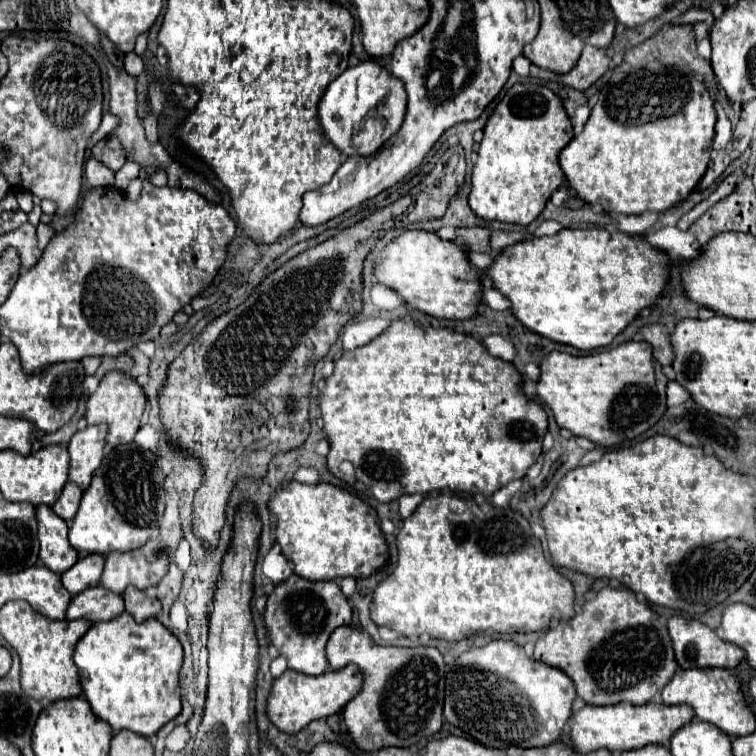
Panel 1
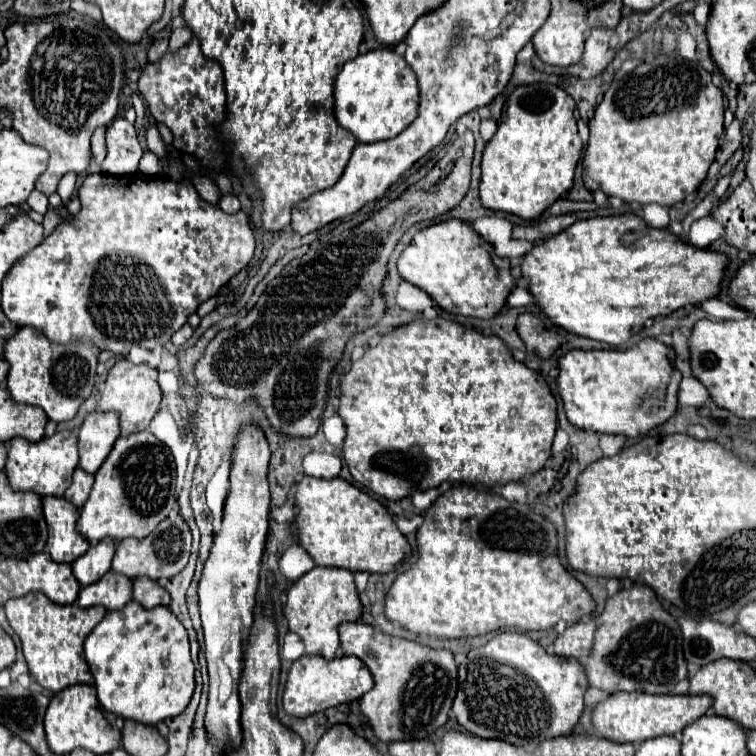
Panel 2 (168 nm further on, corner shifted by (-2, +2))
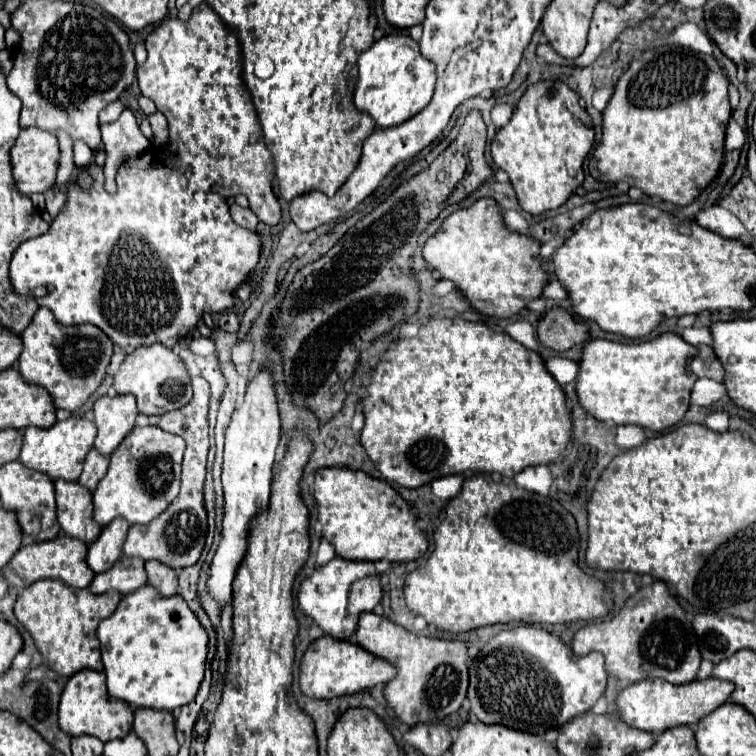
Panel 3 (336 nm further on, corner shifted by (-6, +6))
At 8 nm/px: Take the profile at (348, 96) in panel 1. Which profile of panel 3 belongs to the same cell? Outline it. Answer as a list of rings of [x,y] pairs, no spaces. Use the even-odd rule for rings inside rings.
[[[387,34],[381,40],[377,40],[369,50],[361,52],[357,60],[357,80],[355,80],[355,92],[353,92],[353,102],[359,108],[359,112],[365,112],[373,116],[377,128],[391,128],[397,124],[407,122],[415,114],[419,114],[431,100],[433,88],[435,88],[435,66],[425,60],[419,52],[419,44],[405,34]]]

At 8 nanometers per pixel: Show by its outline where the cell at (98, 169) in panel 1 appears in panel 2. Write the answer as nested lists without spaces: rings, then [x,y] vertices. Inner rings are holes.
[[[99,126],[93,136],[91,136],[91,150],[93,150],[93,158],[97,164],[103,162],[103,156],[105,156],[105,126]]]

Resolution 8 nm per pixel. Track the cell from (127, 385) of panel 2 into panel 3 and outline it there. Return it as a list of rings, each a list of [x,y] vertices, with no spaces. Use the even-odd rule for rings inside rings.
[[[155,344],[147,348],[137,348],[131,354],[127,354],[117,374],[113,376],[113,390],[117,394],[133,394],[137,398],[139,414],[153,416],[185,406],[193,394],[189,380],[191,378],[179,356],[173,350],[165,348],[163,344]]]

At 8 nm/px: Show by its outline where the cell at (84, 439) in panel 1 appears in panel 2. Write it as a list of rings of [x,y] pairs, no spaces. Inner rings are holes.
[[[91,412],[87,414],[79,432],[79,466],[95,474],[119,436],[117,412]]]

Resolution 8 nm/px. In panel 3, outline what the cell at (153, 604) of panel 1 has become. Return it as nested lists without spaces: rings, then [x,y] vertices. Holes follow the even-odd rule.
[[[157,560],[145,562],[145,570],[147,570],[147,576],[149,576],[147,584],[157,588],[165,598],[177,594],[177,572],[175,570],[171,570],[169,566],[165,566]]]

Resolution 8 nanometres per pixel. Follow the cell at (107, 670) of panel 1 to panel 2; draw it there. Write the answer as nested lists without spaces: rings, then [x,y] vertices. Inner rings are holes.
[[[131,600],[125,608],[109,612],[85,640],[85,658],[95,678],[99,704],[125,720],[159,724],[179,716],[195,690],[195,666],[183,624],[167,608],[143,608]]]

